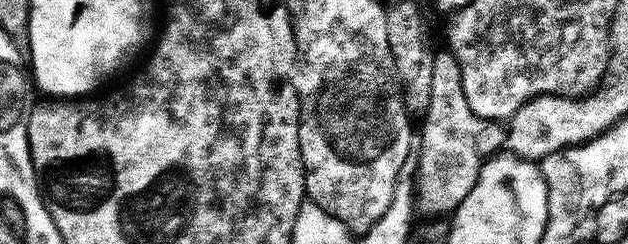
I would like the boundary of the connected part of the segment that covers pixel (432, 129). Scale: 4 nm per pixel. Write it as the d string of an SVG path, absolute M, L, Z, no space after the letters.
M450 50L436 54L433 85L427 112L422 118L423 140L417 143L417 174L413 179L413 199L423 217L447 217L469 197L483 164L504 146L505 127L469 109L465 101L459 63Z

